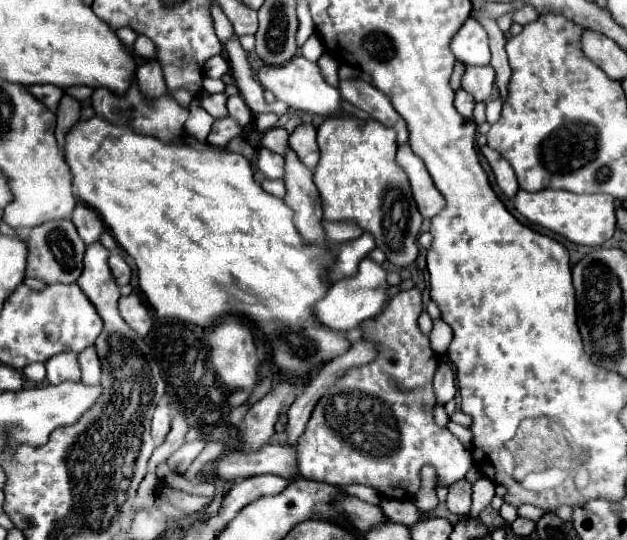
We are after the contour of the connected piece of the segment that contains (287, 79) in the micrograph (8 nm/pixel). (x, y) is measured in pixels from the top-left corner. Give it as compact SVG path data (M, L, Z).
M295 55L289 63L285 65L261 65L259 67L259 83L263 89L271 91L279 101L285 101L291 109L299 109L299 111L307 111L307 113L315 113L315 115L323 115L323 117L329 117L329 115L335 115L339 113L341 109L341 95L335 87L331 87L317 63L311 63L307 61L303 55Z

